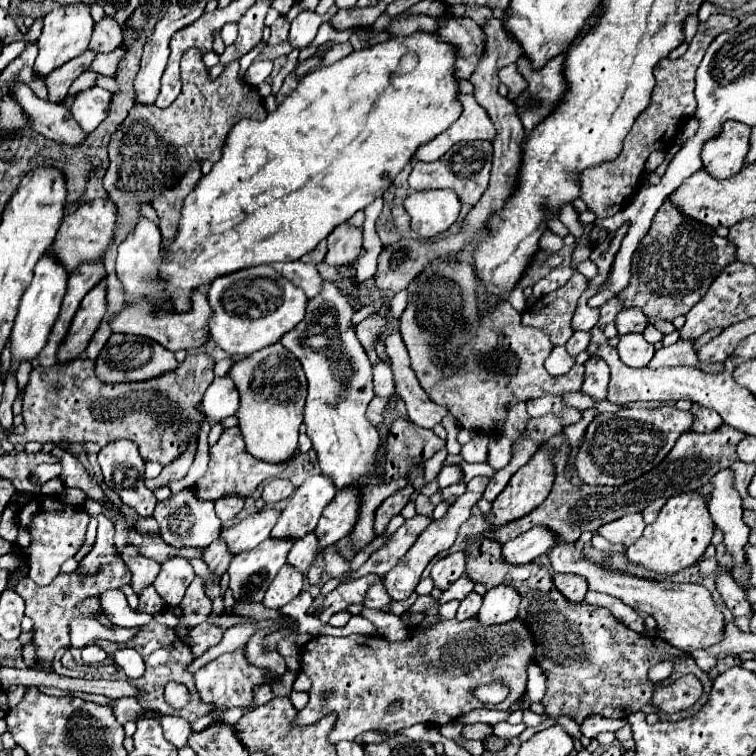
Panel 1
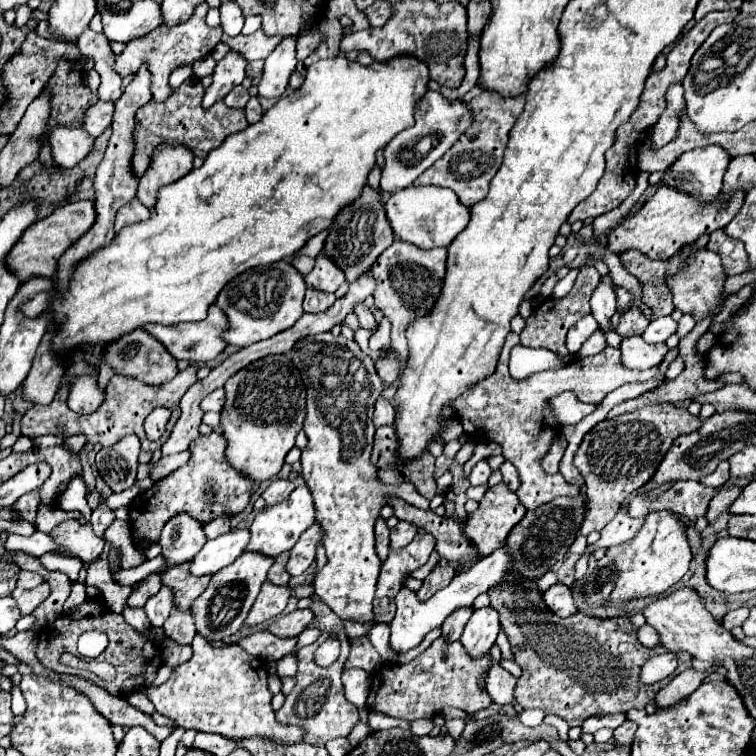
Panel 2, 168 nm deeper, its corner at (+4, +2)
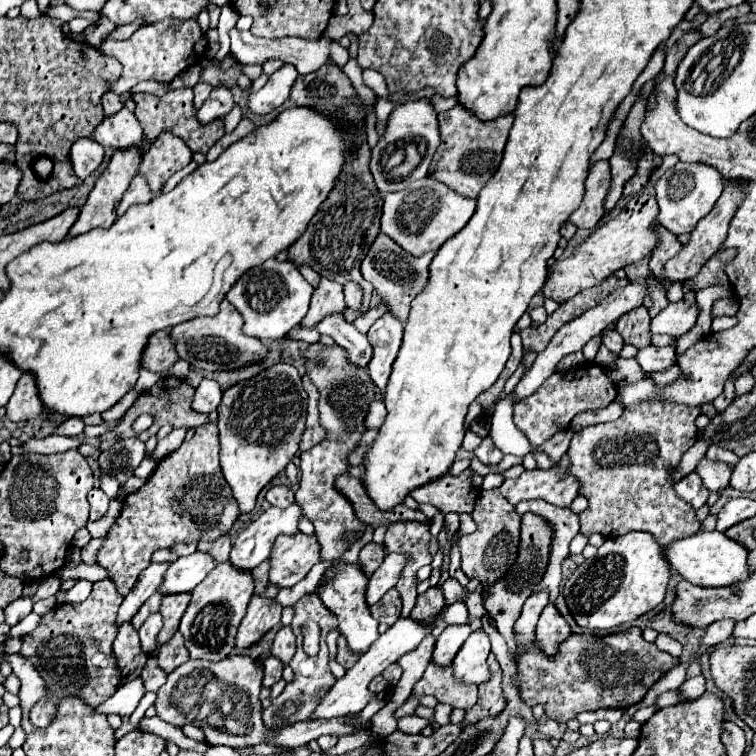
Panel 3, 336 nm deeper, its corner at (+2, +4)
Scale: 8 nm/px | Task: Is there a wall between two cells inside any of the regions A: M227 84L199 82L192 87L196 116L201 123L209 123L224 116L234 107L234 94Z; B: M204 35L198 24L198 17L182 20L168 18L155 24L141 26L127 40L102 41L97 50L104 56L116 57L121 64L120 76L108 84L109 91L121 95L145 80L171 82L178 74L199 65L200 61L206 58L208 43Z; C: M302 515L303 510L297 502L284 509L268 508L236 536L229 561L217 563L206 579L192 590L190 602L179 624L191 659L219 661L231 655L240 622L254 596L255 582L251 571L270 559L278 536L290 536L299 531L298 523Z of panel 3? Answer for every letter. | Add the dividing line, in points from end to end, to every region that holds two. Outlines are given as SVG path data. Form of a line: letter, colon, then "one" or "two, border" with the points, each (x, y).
A: two, border (213, 84), (206, 98), (197, 112)
B: one
C: two, border (228, 561), (231, 561), (237, 567), (240, 566), (243, 569), (251, 570)

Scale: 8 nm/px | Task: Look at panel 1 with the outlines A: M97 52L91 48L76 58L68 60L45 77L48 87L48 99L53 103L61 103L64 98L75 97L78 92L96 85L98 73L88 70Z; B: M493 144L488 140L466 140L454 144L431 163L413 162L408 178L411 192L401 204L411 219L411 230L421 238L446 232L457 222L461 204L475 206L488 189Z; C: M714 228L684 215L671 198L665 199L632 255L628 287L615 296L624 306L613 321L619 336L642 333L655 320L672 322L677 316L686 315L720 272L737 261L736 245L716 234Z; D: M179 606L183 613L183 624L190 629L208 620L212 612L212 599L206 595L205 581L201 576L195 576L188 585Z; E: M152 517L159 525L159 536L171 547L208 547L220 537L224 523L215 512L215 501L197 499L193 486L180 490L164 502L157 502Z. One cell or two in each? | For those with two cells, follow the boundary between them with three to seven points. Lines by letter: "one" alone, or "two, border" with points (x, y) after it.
A: two, border (87, 70), (70, 85), (66, 92), (67, 96)
B: two, border (411, 190), (451, 189), (461, 203)
C: two, border (624, 308), (630, 306), (637, 307), (644, 313), (649, 322)
D: one
E: one

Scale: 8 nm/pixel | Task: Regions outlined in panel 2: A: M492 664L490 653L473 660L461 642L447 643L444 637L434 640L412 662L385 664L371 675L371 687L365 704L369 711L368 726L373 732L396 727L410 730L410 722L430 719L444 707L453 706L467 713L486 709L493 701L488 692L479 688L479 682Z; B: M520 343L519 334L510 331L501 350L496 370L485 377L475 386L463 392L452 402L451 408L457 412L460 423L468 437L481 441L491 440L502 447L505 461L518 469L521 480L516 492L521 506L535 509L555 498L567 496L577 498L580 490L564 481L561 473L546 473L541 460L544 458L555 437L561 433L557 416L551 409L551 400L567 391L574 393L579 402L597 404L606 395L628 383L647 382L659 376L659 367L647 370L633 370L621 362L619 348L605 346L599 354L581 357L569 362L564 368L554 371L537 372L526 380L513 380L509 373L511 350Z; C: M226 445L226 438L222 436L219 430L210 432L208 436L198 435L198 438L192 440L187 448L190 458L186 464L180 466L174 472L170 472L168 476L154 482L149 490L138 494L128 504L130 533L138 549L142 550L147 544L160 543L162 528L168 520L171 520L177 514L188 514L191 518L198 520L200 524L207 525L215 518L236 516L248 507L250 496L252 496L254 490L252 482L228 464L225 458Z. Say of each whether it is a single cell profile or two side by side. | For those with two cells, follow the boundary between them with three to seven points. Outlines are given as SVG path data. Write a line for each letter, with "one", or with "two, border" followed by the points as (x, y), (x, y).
A: two, border (369, 711), (380, 711), (392, 717), (410, 721)
B: one
C: one

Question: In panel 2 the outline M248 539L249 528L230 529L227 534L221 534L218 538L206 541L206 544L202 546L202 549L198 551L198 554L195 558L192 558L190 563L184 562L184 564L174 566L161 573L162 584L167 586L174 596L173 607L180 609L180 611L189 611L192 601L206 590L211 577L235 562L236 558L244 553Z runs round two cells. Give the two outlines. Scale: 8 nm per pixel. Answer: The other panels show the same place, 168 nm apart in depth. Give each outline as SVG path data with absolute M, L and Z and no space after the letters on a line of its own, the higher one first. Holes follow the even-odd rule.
M249 528L230 529L227 534L206 541L195 558L190 561L190 574L192 576L214 576L224 567L229 566L248 544Z
M184 562L161 573L162 584L167 586L174 596L173 607L180 611L189 611L192 601L206 590L211 580L211 576L192 576L189 569L189 562Z

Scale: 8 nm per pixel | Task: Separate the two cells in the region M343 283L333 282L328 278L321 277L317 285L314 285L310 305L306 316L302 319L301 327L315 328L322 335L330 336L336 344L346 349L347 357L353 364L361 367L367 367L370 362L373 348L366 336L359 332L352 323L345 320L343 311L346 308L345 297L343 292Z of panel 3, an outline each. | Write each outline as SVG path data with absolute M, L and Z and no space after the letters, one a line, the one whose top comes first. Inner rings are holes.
M321 277L319 283L313 287L309 309L300 326L305 329L315 328L323 316L343 312L346 308L343 285Z
M333 312L323 316L315 327L321 335L330 336L336 344L346 349L347 357L353 364L367 367L372 357L373 348L366 334L360 333L352 323L347 322L343 312Z

